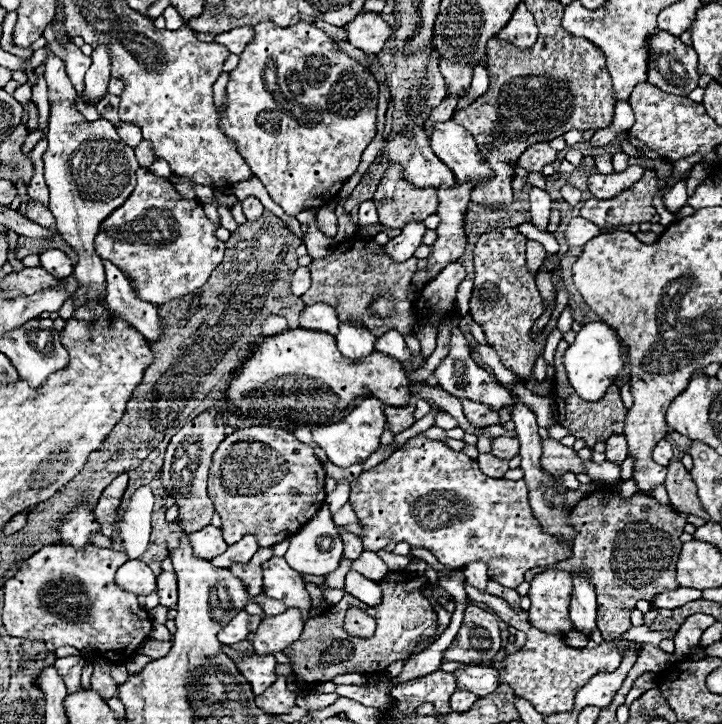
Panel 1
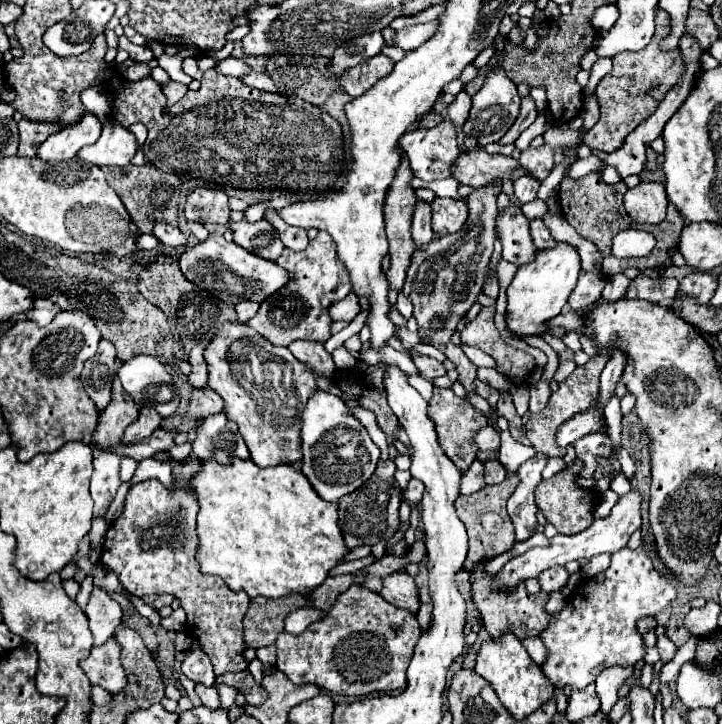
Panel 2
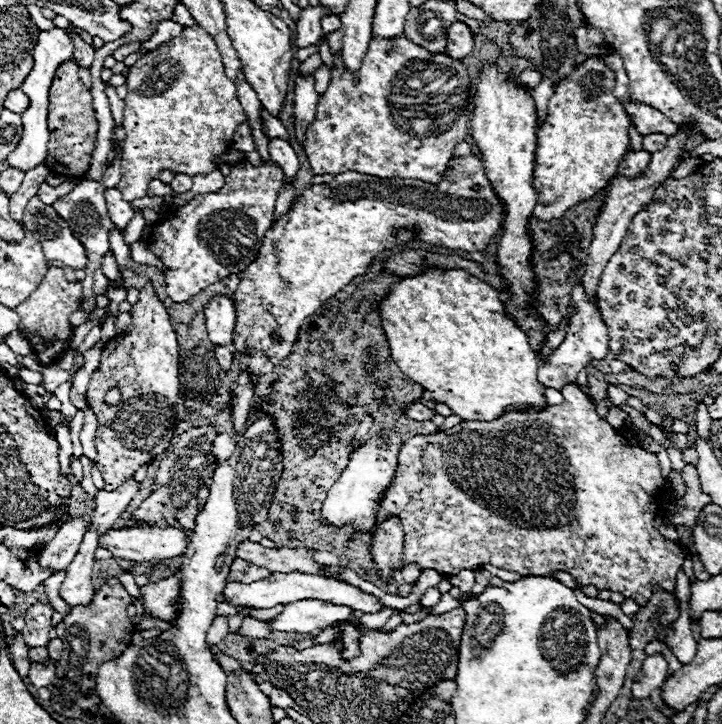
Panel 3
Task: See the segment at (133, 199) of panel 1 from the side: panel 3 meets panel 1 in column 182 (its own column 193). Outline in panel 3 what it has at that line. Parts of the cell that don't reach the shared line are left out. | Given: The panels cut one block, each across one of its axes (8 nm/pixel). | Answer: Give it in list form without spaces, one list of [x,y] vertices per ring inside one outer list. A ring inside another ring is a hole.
[[[242,160],[226,176],[226,184],[218,192],[198,194],[186,206],[172,210],[168,220],[156,222],[148,248],[166,266],[166,292],[174,302],[190,300],[202,288],[246,270],[256,260],[282,186],[282,170],[272,160],[264,166]]]

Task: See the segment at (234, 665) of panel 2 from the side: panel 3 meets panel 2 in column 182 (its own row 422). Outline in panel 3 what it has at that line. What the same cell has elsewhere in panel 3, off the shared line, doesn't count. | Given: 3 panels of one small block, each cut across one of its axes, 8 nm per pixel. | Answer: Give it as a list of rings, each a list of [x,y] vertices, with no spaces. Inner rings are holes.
[[[564,386],[564,388],[562,388],[562,394],[564,394],[564,402],[562,402],[562,404],[550,406],[550,408],[546,408],[546,410],[542,410],[542,412],[508,412],[508,414],[504,414],[502,418],[494,420],[494,422],[474,422],[474,420],[470,420],[470,422],[460,422],[458,426],[454,426],[454,428],[450,428],[450,430],[446,430],[446,432],[436,432],[436,434],[426,434],[426,436],[414,436],[414,438],[408,438],[408,440],[402,444],[400,454],[398,454],[398,470],[396,470],[396,474],[394,474],[394,480],[392,480],[390,488],[388,488],[386,494],[382,496],[382,502],[378,504],[378,518],[376,518],[376,524],[382,522],[382,518],[386,518],[386,514],[398,514],[398,516],[402,518],[404,534],[406,534],[406,538],[404,538],[404,562],[402,562],[402,564],[416,562],[416,564],[420,564],[420,568],[432,568],[432,570],[436,570],[436,572],[440,572],[440,574],[448,574],[448,576],[454,576],[454,574],[458,574],[460,570],[478,568],[478,566],[484,566],[484,564],[492,564],[492,566],[496,566],[496,568],[504,568],[504,570],[518,572],[518,574],[524,574],[524,576],[526,576],[526,574],[546,576],[546,574],[550,574],[550,572],[562,570],[562,572],[572,574],[574,580],[578,582],[578,586],[588,586],[588,584],[592,584],[592,586],[596,586],[598,590],[620,592],[624,598],[636,600],[638,606],[644,606],[644,604],[650,602],[650,598],[652,598],[652,594],[654,594],[654,588],[662,588],[662,590],[672,592],[672,594],[676,592],[676,574],[678,574],[678,570],[682,568],[686,556],[684,556],[682,548],[680,548],[674,540],[664,538],[664,536],[654,528],[654,524],[652,524],[652,520],[654,520],[658,514],[662,514],[662,506],[664,506],[664,502],[662,502],[664,476],[662,476],[662,470],[660,470],[660,466],[658,466],[656,454],[646,452],[640,444],[634,444],[630,438],[626,440],[626,434],[624,434],[624,432],[618,432],[616,428],[612,428],[612,426],[608,424],[606,418],[600,418],[600,416],[596,414],[596,410],[594,410],[594,404],[586,398],[586,394],[584,394],[578,386]]]

